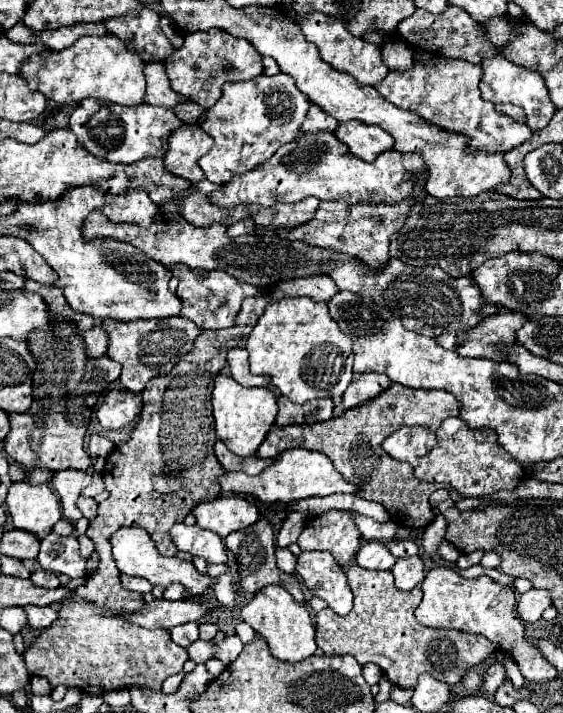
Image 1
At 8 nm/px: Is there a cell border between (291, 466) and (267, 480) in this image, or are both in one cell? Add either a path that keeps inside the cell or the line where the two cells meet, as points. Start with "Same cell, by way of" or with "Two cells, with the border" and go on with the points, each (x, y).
Same cell, by way of (276, 467)

